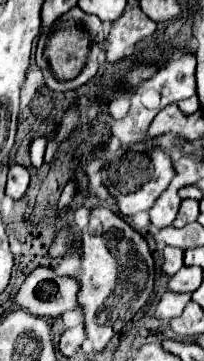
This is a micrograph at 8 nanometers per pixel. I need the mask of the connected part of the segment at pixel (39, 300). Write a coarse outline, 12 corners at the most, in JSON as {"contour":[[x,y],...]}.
{"contour":[[32,270],[16,302],[34,316],[78,308],[78,280]]}

